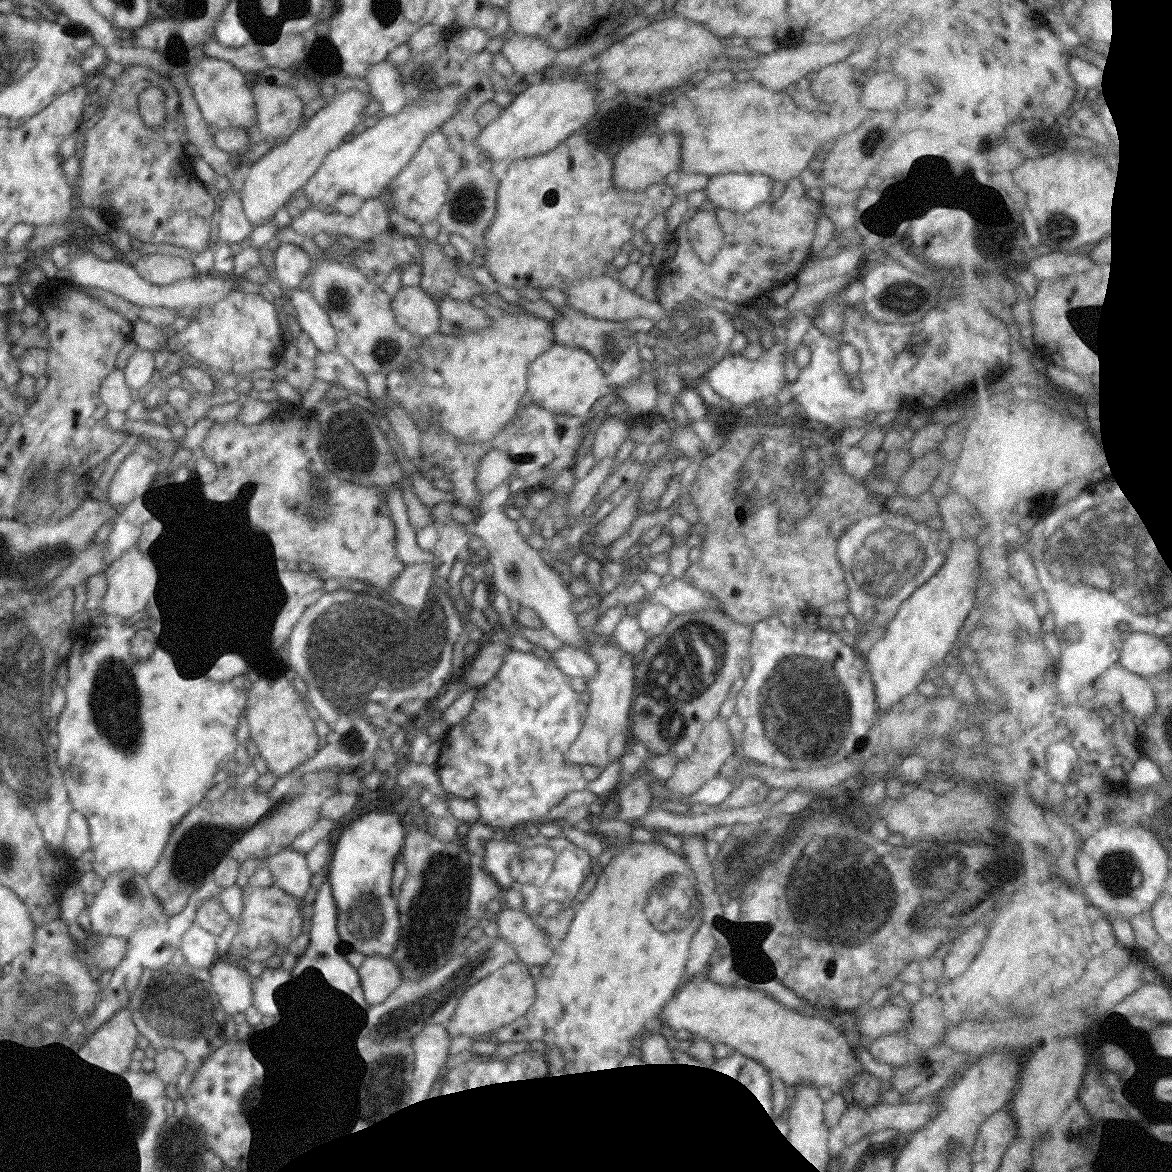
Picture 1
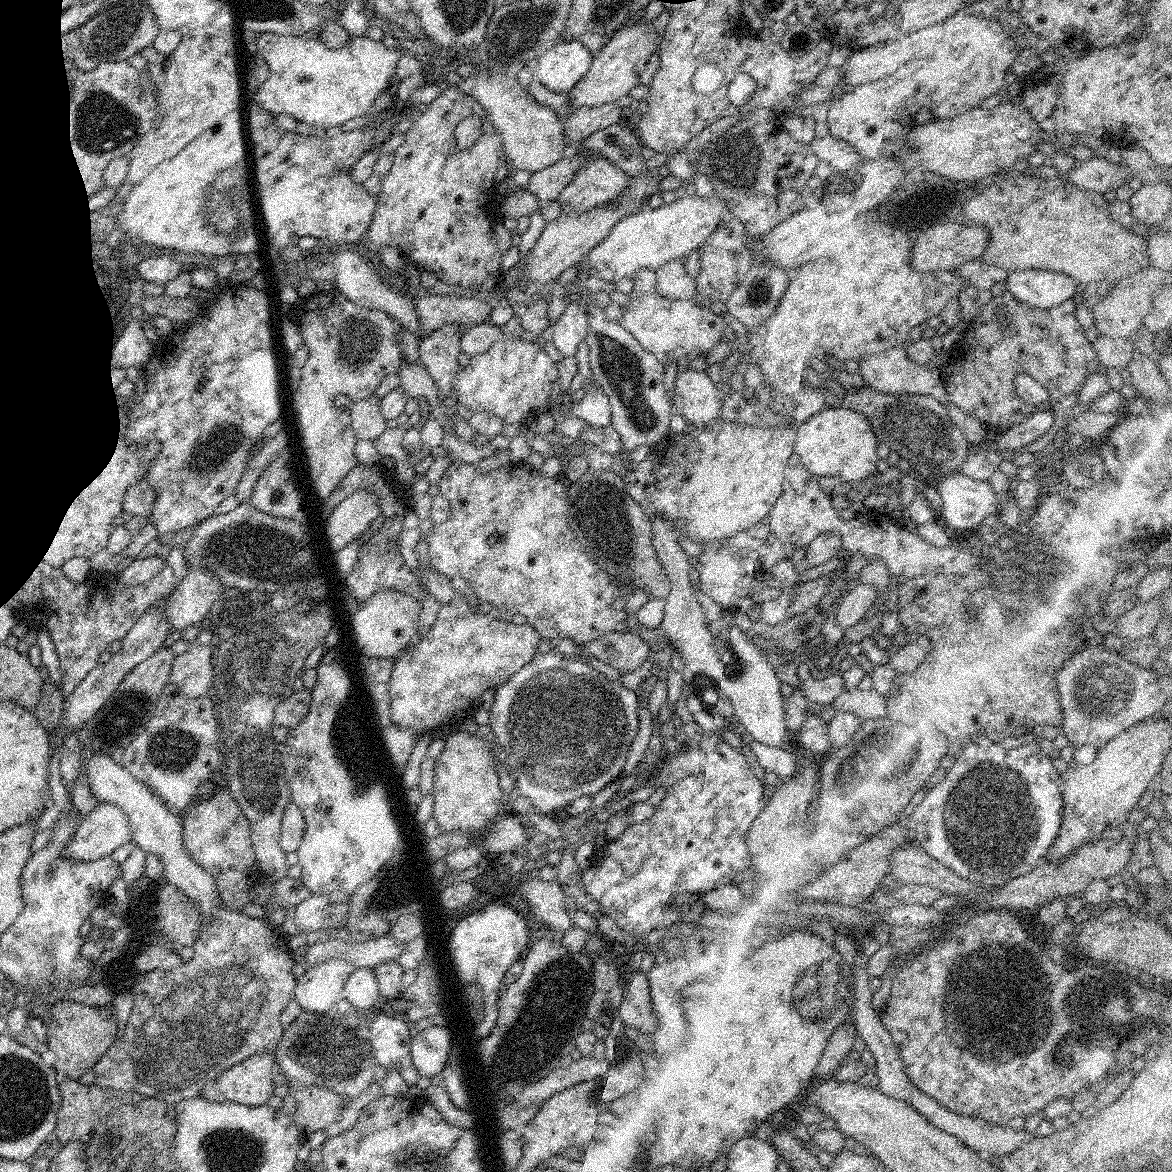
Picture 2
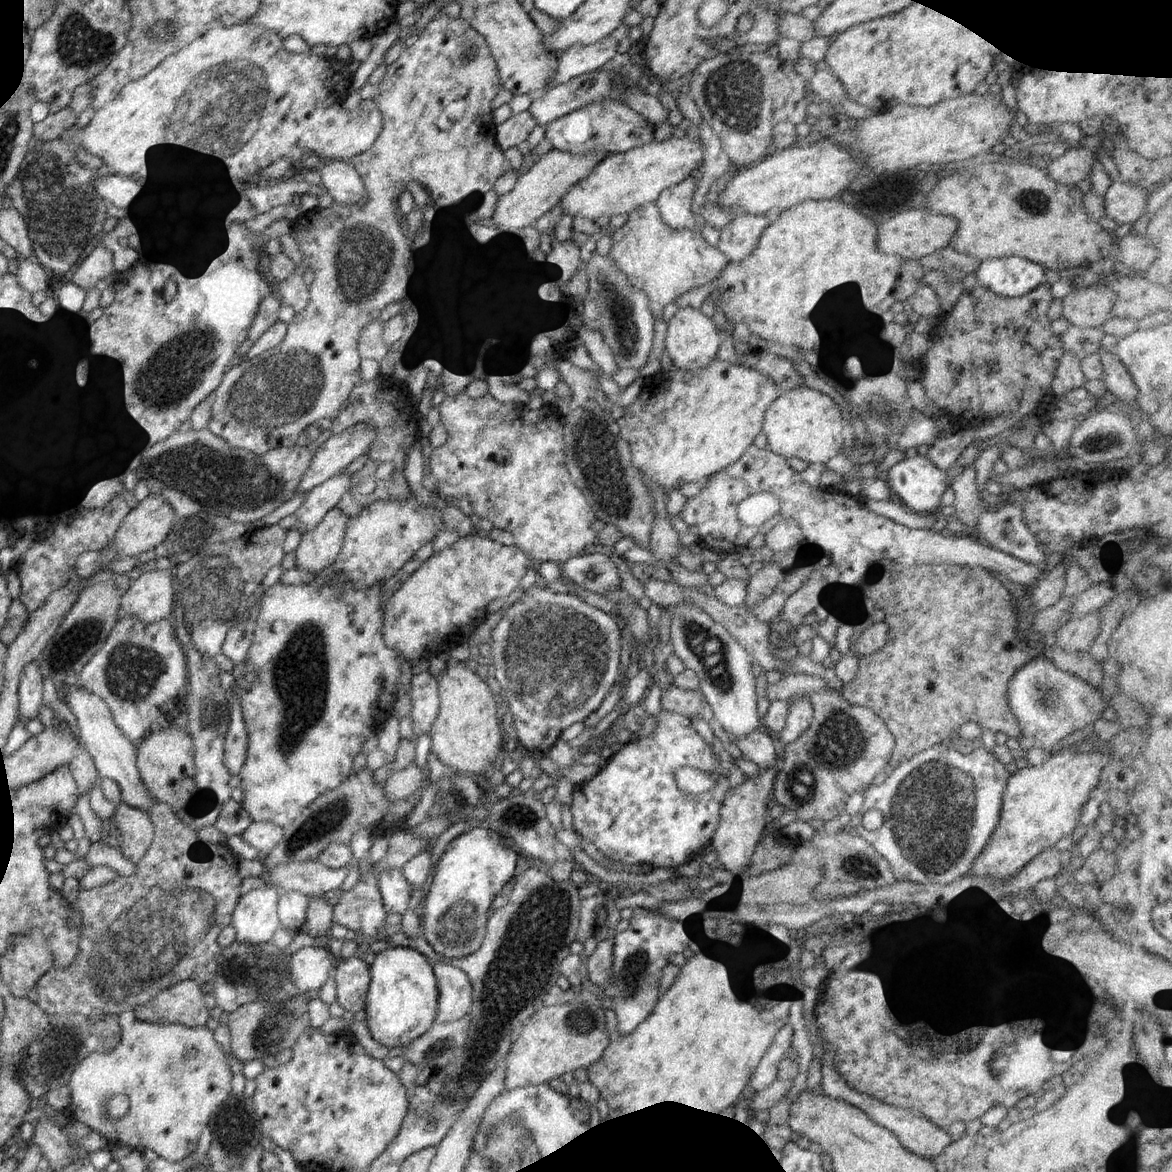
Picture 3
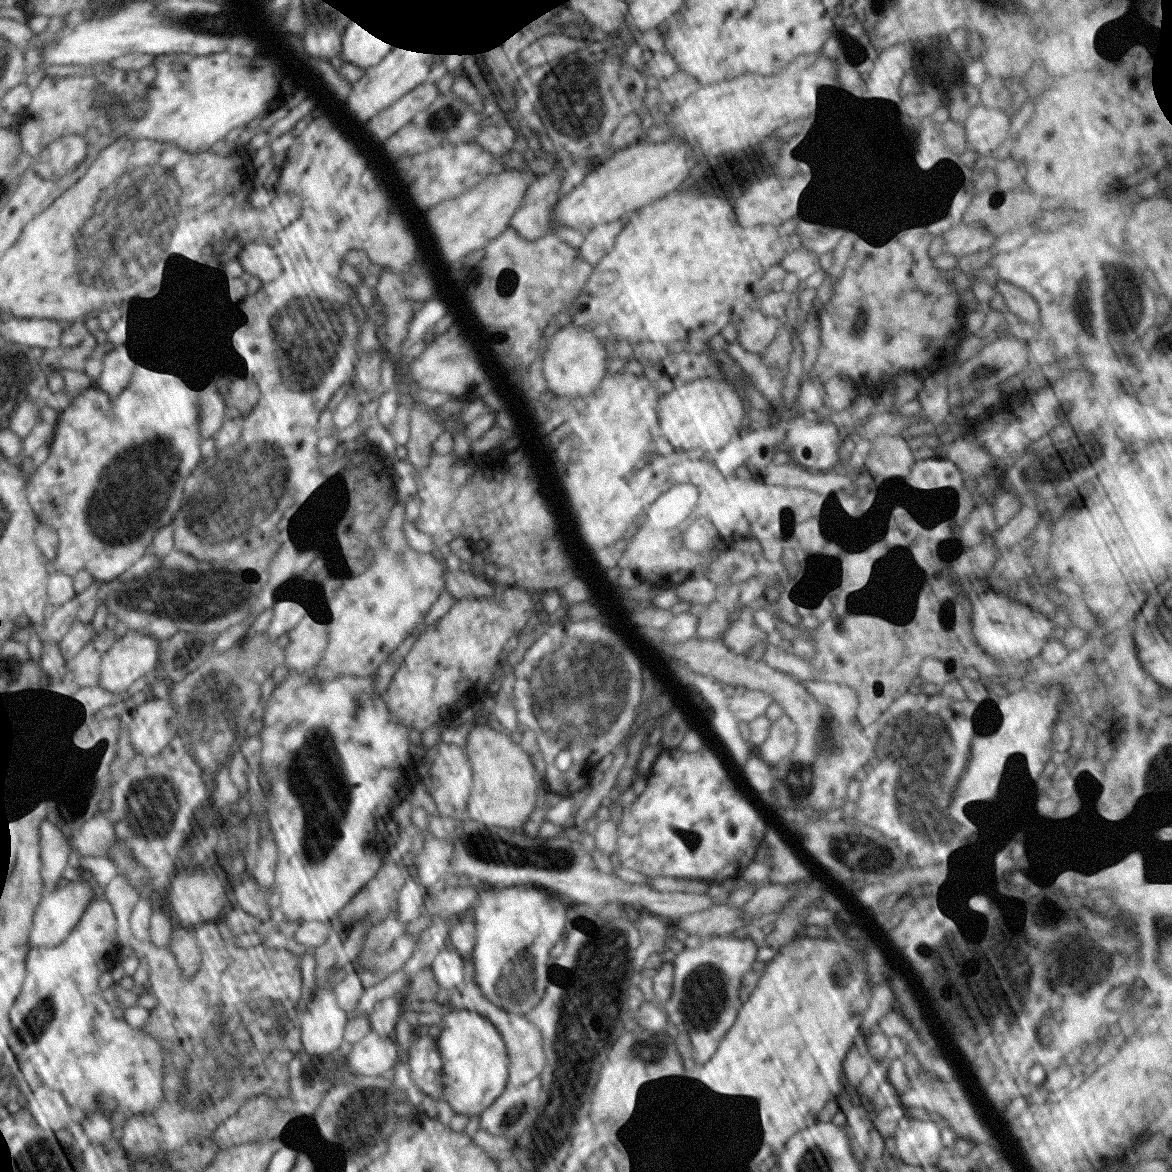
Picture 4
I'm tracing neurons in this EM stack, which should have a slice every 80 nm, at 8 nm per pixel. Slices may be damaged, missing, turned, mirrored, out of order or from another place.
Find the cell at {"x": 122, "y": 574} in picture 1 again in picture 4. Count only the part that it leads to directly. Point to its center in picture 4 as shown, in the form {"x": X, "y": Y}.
{"x": 309, "y": 640}

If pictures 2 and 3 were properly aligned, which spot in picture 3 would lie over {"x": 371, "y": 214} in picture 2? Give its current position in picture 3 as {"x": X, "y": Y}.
{"x": 370, "y": 134}

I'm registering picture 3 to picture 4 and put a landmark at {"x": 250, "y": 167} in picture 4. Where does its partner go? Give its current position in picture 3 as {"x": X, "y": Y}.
{"x": 339, "y": 82}

